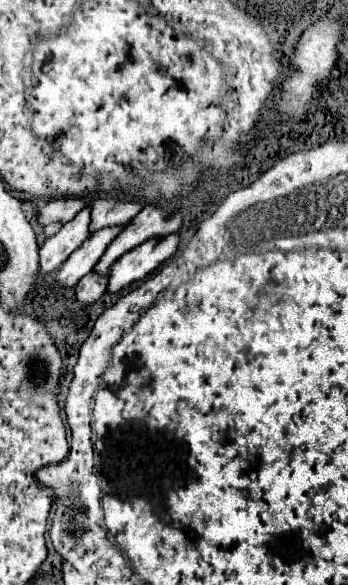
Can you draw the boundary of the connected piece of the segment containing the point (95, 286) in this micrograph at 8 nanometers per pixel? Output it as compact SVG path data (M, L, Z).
M95 271L85 275L81 279L81 283L75 287L77 303L73 305L73 309L79 309L79 307L95 303L107 291L107 283L109 283L109 275L99 275Z

